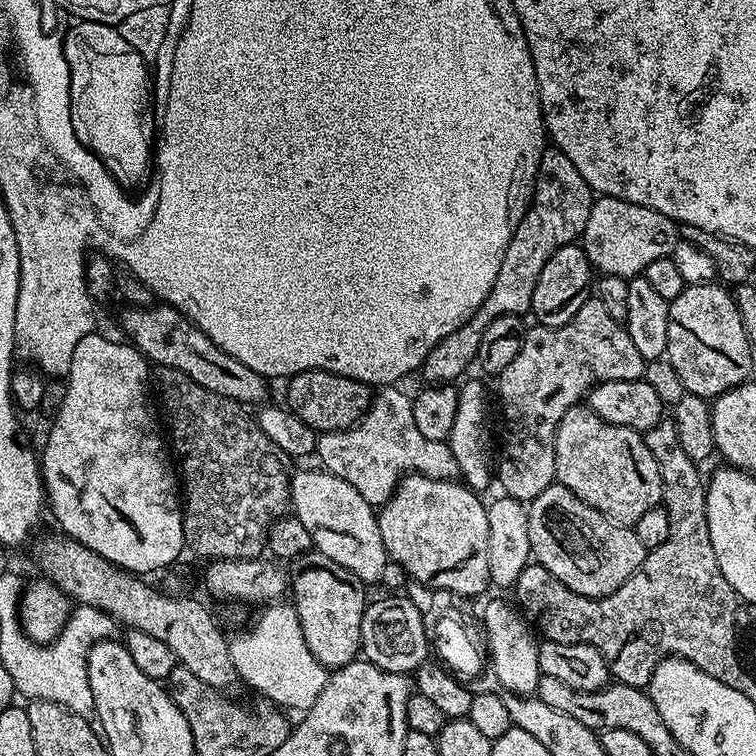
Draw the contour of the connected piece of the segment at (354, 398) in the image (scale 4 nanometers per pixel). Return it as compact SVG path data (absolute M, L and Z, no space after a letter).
M299 372L297 376L291 377L287 384L288 411L302 418L302 422L306 422L306 426L313 428L317 434L351 428L367 412L374 395L369 385L333 372Z

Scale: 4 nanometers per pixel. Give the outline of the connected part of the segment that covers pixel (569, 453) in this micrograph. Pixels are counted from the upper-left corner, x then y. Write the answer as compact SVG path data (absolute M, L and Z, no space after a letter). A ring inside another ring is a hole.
M587 406L566 410L558 422L556 480L615 524L625 526L635 526L646 510L664 499L660 463L650 454L643 435L598 418Z

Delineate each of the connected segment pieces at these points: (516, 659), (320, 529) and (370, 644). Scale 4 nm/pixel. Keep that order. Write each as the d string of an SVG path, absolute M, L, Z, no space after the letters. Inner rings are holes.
M492 600L484 608L482 627L484 635L488 637L490 668L491 671L492 668L496 671L496 680L505 693L528 696L535 693L536 683L541 677L538 666L538 640L529 621L509 604L504 600Z
M304 468L301 472L291 473L291 511L300 519L302 526L306 526L315 551L333 560L328 562L337 569L345 568L340 569L345 573L353 572L348 574L357 581L378 579L384 567L389 567L390 557L382 542L380 521L373 505L368 504L366 498L362 498L362 494L350 486L350 482L338 478L332 472L316 468Z
M407 595L388 596L367 605L362 614L360 627L360 650L363 659L369 660L387 672L415 673L430 656L430 632L424 629L421 605ZM429 652L429 656L428 656Z

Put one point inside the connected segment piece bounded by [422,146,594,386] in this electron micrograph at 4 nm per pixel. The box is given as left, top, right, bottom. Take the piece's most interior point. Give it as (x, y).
(561, 201)

